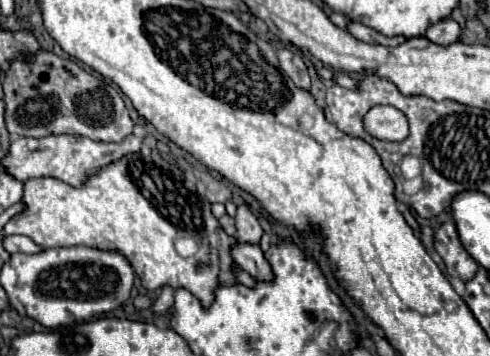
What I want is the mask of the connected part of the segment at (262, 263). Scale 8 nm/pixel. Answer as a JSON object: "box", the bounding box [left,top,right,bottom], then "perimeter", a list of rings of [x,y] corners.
{"box":[232,242,274,282],"perimeter":[[[238,242],[232,250],[232,258],[236,260],[236,264],[246,270],[254,280],[260,282],[270,282],[274,278],[272,268],[268,264],[268,260],[264,258],[260,246],[250,246],[250,244],[242,244]]]}

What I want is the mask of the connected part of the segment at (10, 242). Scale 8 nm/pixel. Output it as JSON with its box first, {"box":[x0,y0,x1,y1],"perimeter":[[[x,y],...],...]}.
{"box":[4,236,42,254],"perimeter":[[[6,236],[4,238],[4,248],[10,252],[10,254],[16,254],[16,252],[24,252],[24,254],[36,254],[40,252],[42,248],[36,246],[30,238],[26,236]]]}

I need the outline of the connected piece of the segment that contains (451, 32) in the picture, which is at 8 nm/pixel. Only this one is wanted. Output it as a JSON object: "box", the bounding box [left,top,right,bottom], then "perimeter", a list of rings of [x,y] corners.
{"box":[426,18,460,46],"perimeter":[[[446,18],[446,20],[440,20],[438,24],[430,26],[428,32],[426,32],[426,38],[434,44],[440,44],[440,46],[448,46],[452,42],[456,42],[460,36],[460,26],[456,20],[452,18]]]}

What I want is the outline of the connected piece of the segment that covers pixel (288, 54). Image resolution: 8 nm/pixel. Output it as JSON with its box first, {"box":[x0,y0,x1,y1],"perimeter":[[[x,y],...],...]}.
{"box":[278,48,310,92],"perimeter":[[[282,48],[278,50],[278,60],[280,60],[280,68],[292,78],[292,82],[310,92],[310,76],[308,76],[308,70],[306,70],[306,64],[302,62],[300,54],[288,50],[288,48]]]}

